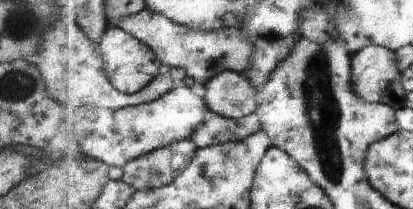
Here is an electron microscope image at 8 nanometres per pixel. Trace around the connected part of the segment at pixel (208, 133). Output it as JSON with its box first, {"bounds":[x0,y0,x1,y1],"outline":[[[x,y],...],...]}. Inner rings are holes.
{"bounds":[194,114,262,148],"outline":[[[212,114],[204,124],[194,132],[194,138],[199,148],[216,146],[225,142],[240,142],[262,129],[260,115],[245,116],[240,120],[226,118],[226,116]]]}

